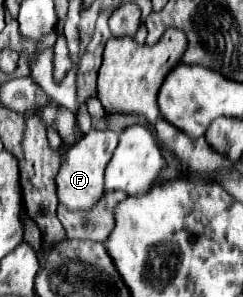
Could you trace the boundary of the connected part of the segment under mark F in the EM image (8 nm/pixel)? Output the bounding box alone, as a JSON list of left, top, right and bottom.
[55,129,119,211]

